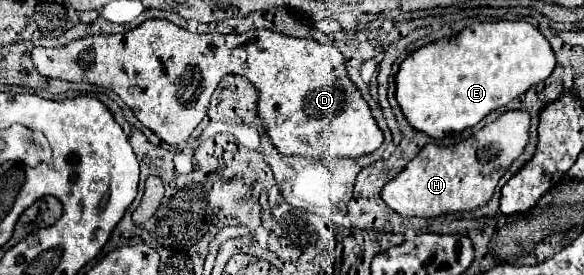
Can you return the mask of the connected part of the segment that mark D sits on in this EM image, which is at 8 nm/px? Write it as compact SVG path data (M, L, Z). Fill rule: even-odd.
M149 19L127 33L83 37L53 49L35 47L31 51L31 59L37 71L45 77L75 83L87 81L91 85L111 89L133 109L135 117L147 129L157 133L169 145L187 141L199 121L206 116L215 87L219 85L221 77L225 77L225 73L237 73L255 85L259 93L263 127L281 155L357 159L373 153L383 143L383 133L377 127L369 105L347 77L341 51L335 45L323 45L313 39L287 37L269 29L253 29L243 35L199 35L177 27L167 19Z

